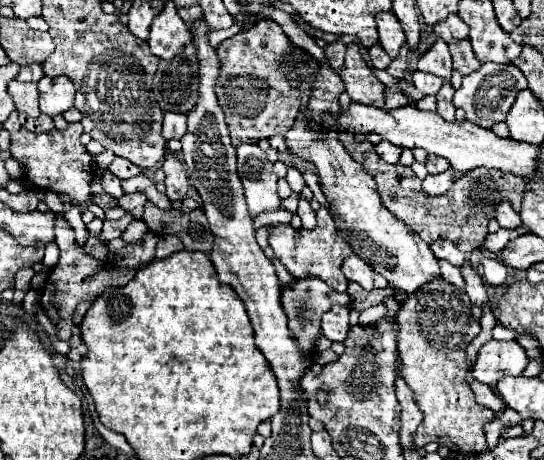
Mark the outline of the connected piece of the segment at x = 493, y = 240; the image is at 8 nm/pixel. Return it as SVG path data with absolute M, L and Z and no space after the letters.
M522 226L516 228L516 230L498 230L496 234L488 234L488 238L484 240L484 248L482 252L486 256L492 256L492 254L498 254L512 238L518 238L520 234L526 234L528 230L524 230Z

